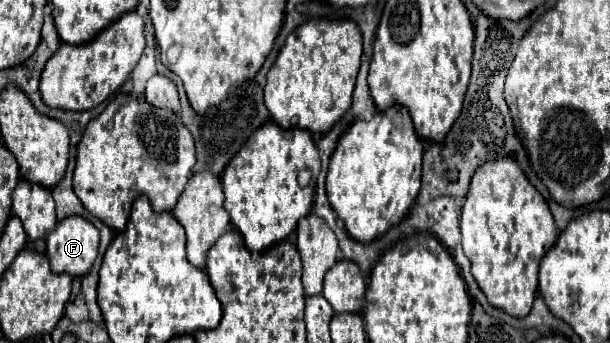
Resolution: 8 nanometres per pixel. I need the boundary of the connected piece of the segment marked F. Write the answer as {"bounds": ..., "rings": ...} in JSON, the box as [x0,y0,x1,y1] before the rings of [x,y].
{"bounds":[46,218,100,278],"rings":[[[64,218],[46,238],[46,256],[56,274],[82,278],[90,272],[98,254],[100,234],[84,218]]]}

